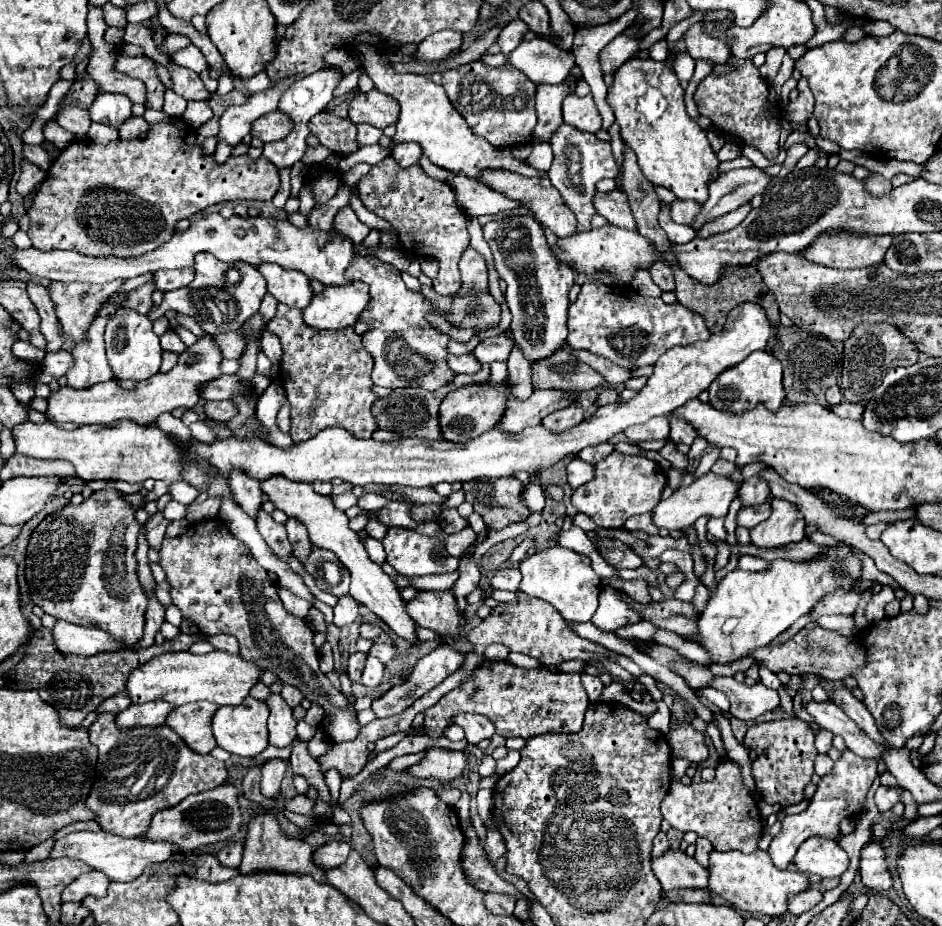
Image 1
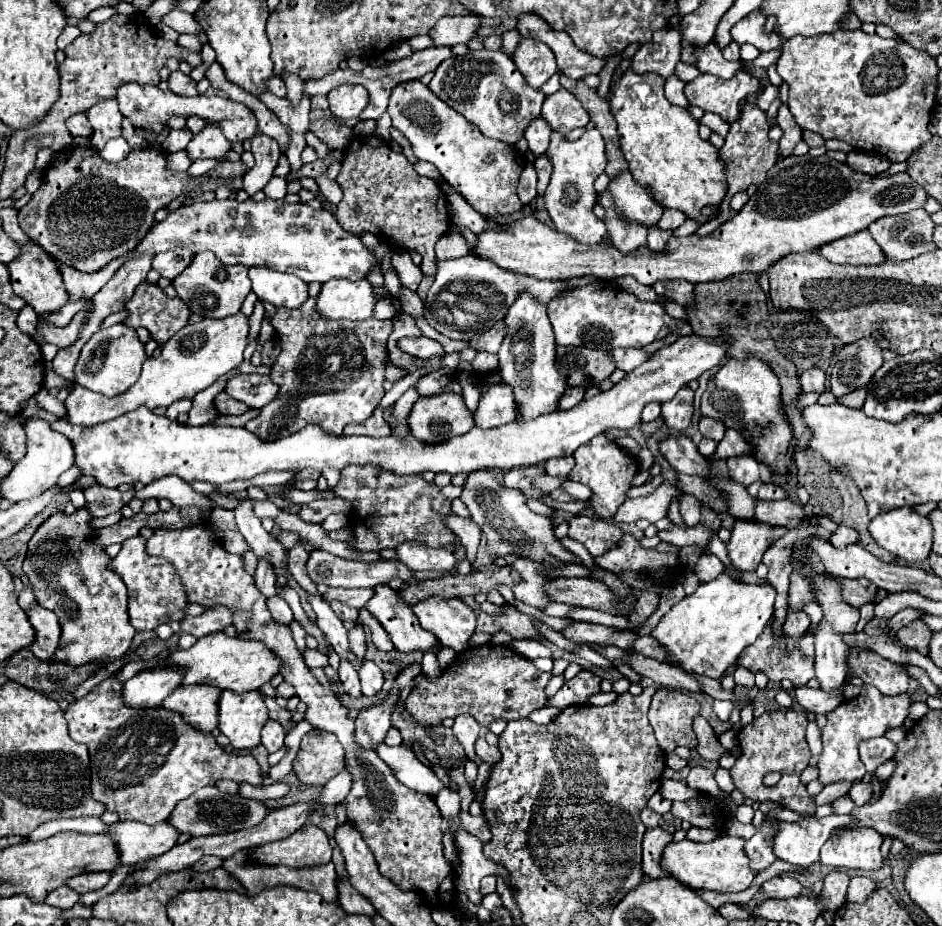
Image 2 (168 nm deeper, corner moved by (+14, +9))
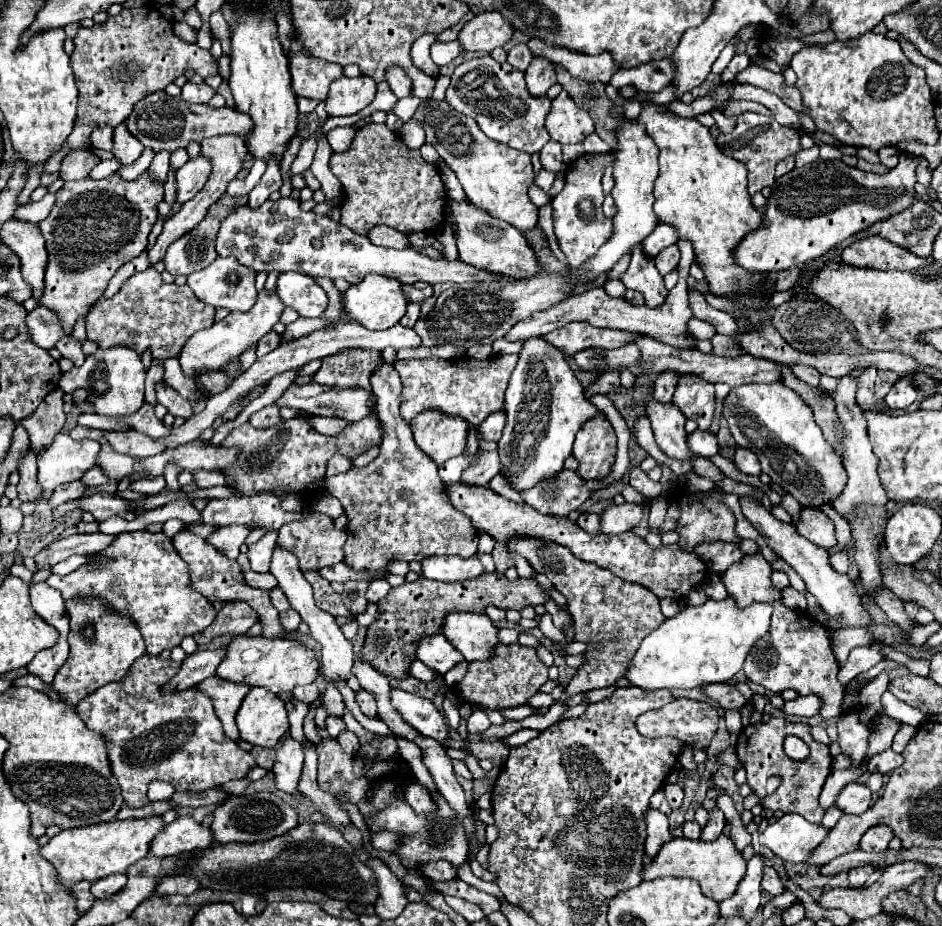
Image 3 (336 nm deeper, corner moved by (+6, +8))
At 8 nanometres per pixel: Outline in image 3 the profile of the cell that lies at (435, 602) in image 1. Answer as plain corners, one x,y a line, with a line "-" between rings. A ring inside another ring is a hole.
450,612
444,618
442,632
468,662
486,660
498,644
498,628
486,614

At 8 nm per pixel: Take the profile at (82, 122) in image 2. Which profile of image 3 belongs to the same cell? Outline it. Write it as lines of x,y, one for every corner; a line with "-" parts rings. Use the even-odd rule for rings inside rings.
94,128
94,132
90,134
90,144
94,148
110,150
112,148
112,128

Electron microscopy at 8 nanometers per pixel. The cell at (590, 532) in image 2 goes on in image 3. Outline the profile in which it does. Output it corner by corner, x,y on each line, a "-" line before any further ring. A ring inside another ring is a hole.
586,512
586,514
580,514
578,522
576,522
584,532
588,534
602,534
600,530
600,516
598,514
592,514
592,512

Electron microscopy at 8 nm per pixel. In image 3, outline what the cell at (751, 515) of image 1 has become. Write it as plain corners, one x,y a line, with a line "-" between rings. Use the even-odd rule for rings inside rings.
800,508
798,520
792,522
796,532
804,538
808,538
810,542
822,546
822,548
832,548
836,544
834,538
834,524
822,514
822,510
818,508

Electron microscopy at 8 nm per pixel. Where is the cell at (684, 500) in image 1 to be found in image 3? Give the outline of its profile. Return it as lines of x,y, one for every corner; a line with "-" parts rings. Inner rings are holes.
612,504
602,512
602,532
606,534
622,534
632,530
644,518
644,508
640,504

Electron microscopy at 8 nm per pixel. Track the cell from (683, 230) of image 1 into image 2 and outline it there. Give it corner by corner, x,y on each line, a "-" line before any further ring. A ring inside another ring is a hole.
656,225
650,227
650,229
648,229
648,247
650,247
650,251
654,251
654,253
664,251
670,237
672,237
670,231
658,231

